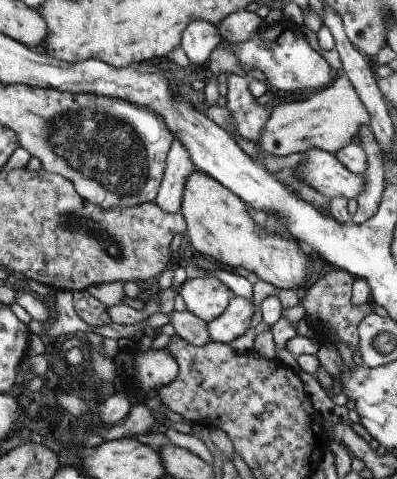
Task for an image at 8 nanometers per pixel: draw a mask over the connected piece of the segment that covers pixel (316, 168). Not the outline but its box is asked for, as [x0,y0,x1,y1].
[295,149,365,200]

